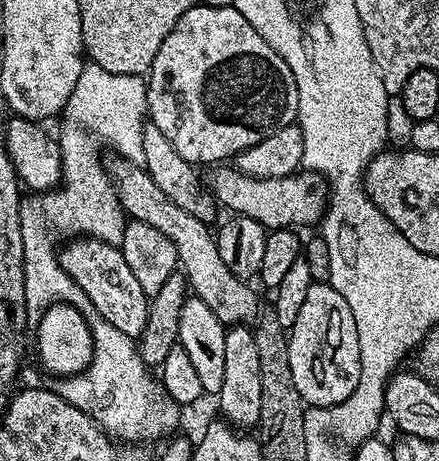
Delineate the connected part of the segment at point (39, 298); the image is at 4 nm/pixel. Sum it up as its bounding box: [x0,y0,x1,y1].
[20,64,181,443]

